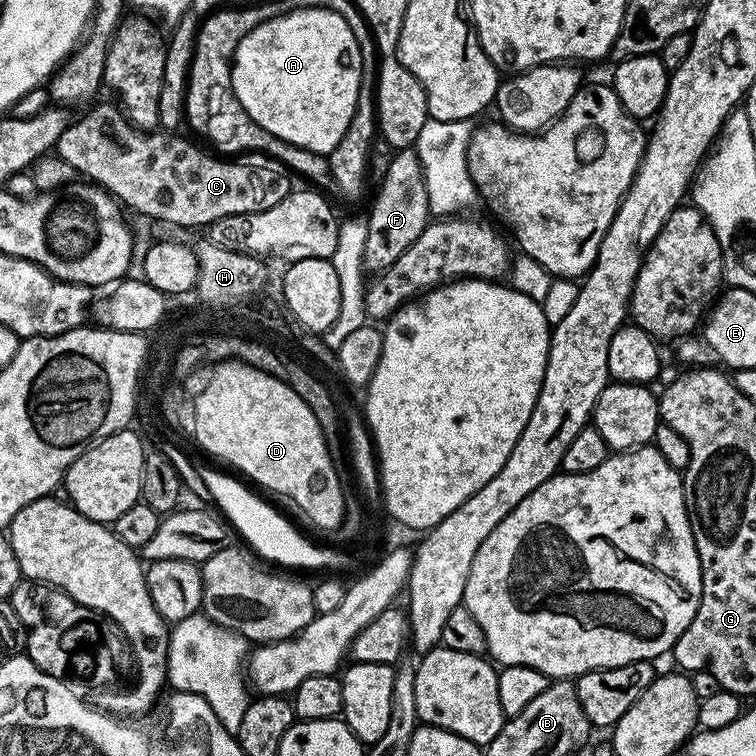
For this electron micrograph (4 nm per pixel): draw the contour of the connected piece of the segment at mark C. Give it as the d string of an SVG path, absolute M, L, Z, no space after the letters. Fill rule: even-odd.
M115 103L100 104L97 108L89 107L81 120L73 119L69 123L68 128L58 138L54 152L55 155L61 156L66 162L70 162L70 166L75 168L81 177L87 178L91 183L100 185L109 196L115 196L117 201L125 209L133 208L140 216L149 216L150 219L156 220L160 224L173 224L185 230L193 230L192 228L200 228L200 230L207 229L209 224L218 222L222 218L230 218L238 214L254 214L262 210L270 210L270 206L278 206L278 202L282 202L282 198L286 198L288 193L293 191L294 184L291 184L289 173L281 170L276 166L268 166L272 168L251 168L248 164L231 164L231 159L221 158L219 155L213 154L211 151L203 152L196 144L191 144L188 140L183 140L182 137L176 136L180 134L165 134L160 130L152 130L145 134L143 131L137 130L131 122L128 121L127 116Z

